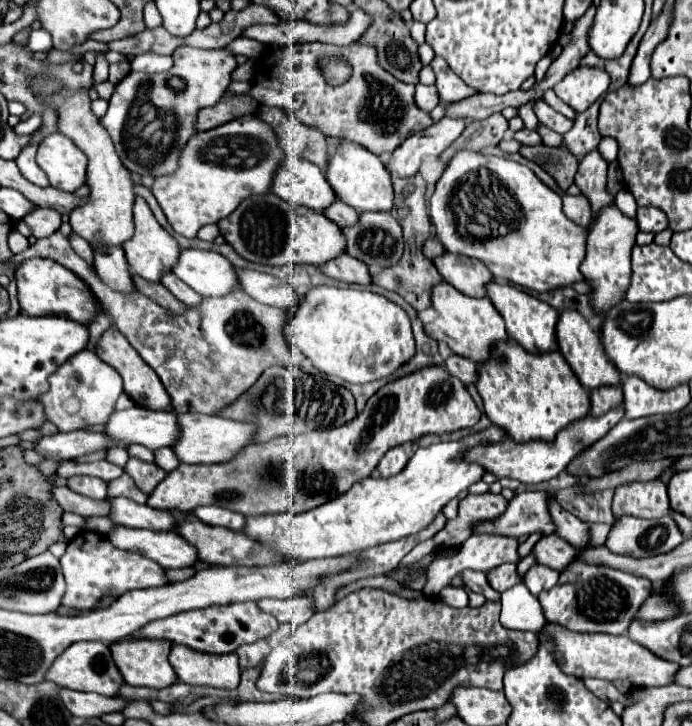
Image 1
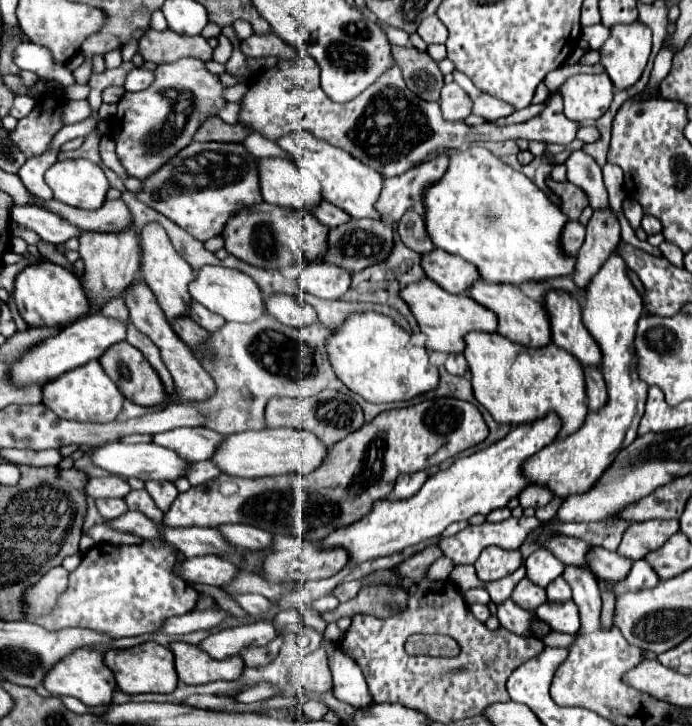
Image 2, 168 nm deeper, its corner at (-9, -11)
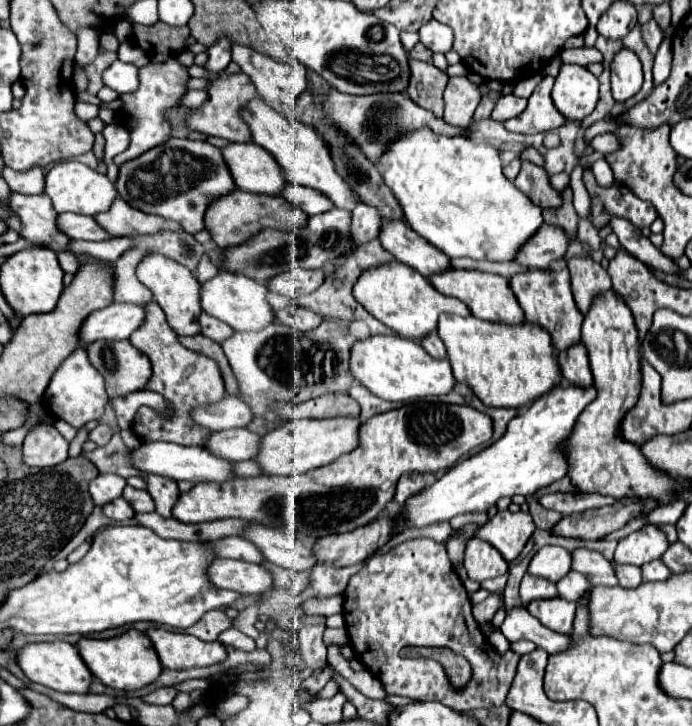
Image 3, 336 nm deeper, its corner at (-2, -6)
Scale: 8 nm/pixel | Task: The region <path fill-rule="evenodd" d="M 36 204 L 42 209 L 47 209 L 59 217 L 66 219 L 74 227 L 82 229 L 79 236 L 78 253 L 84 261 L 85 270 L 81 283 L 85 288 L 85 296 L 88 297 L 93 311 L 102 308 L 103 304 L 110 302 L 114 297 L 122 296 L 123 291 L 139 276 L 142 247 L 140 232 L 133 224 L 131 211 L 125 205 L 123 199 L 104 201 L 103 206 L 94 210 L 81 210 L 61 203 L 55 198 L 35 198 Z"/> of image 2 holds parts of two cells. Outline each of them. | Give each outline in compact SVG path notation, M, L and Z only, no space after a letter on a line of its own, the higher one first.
M35 198L36 204L59 217L66 219L74 227L86 231L119 232L133 224L131 211L123 199L104 201L103 206L94 210L81 210L61 203L55 198Z
M134 224L123 231L111 233L82 230L79 243L78 253L85 263L81 283L92 310L97 311L110 299L122 296L123 291L139 276L142 258L140 232Z

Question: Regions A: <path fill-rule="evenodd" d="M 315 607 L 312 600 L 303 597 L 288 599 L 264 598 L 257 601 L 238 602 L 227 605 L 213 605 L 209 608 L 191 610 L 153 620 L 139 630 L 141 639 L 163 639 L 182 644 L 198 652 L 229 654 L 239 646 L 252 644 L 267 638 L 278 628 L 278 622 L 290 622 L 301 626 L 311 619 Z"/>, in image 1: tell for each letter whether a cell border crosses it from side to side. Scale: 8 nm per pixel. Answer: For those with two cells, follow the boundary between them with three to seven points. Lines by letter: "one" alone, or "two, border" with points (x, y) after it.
A: two, border (256, 601), (255, 603), (263, 611), (271, 614), (278, 621)

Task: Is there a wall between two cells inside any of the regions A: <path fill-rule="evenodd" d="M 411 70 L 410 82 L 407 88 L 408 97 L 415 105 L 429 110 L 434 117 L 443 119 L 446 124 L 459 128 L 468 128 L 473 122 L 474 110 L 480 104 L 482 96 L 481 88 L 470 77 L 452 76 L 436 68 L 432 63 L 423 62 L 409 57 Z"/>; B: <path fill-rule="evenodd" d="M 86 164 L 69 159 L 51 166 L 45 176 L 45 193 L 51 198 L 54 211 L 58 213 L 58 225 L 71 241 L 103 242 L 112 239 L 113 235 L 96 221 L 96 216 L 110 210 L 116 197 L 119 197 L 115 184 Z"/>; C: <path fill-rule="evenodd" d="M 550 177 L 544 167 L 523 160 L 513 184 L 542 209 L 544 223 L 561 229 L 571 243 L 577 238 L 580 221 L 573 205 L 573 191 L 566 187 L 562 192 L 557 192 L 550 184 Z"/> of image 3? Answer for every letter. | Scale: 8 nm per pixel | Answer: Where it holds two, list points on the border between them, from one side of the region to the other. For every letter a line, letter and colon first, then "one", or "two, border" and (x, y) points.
A: two, border (448, 76), (442, 93), (442, 101), (444, 103), (443, 118)
B: two, border (58, 214), (72, 212), (92, 215), (94, 217)
C: two, border (561, 192), (562, 202), (558, 207), (542, 209)

